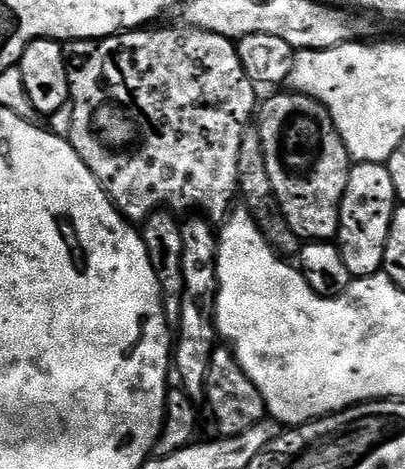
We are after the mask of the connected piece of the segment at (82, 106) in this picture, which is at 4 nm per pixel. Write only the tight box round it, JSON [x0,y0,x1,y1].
[65,23,257,223]

